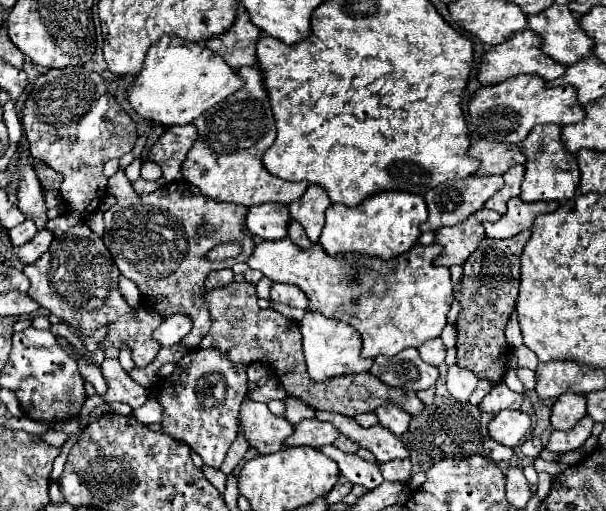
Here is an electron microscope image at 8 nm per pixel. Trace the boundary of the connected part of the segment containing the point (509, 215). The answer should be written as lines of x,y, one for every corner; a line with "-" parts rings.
519,197
509,199
507,213
497,223
485,223
485,235
493,239
505,239
521,233
523,229
531,229
533,221
539,215
553,213
559,207
559,201
535,201
525,203

